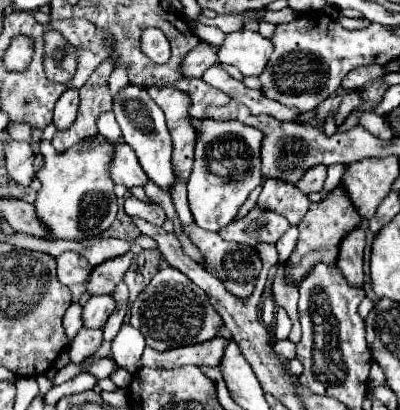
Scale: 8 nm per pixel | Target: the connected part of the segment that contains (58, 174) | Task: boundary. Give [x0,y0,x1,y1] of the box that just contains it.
[34,137,118,241]

